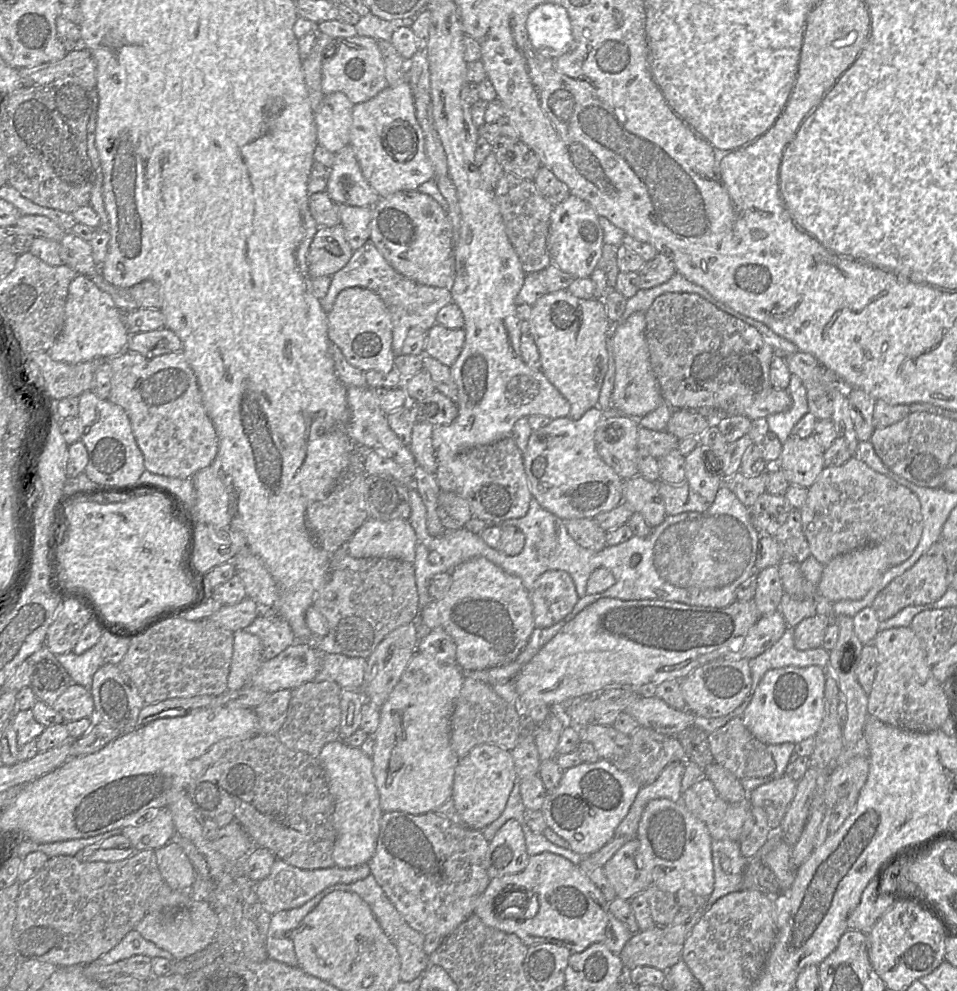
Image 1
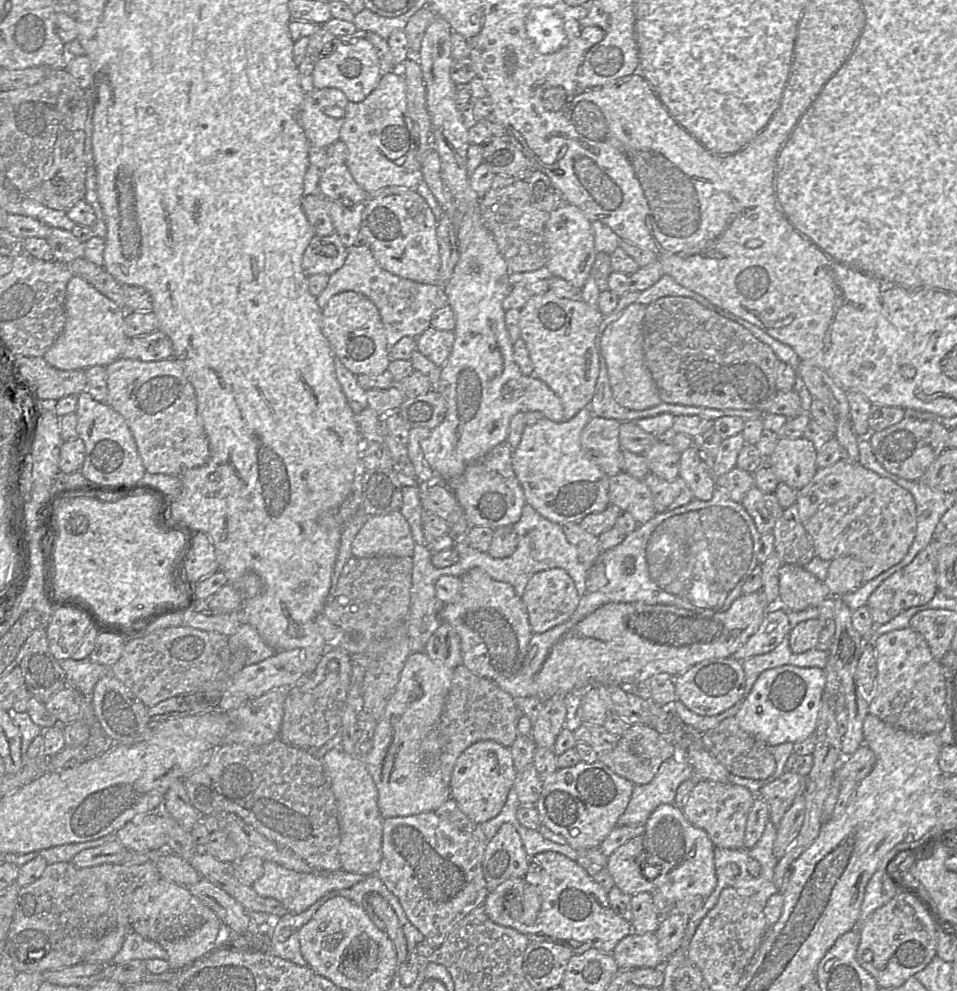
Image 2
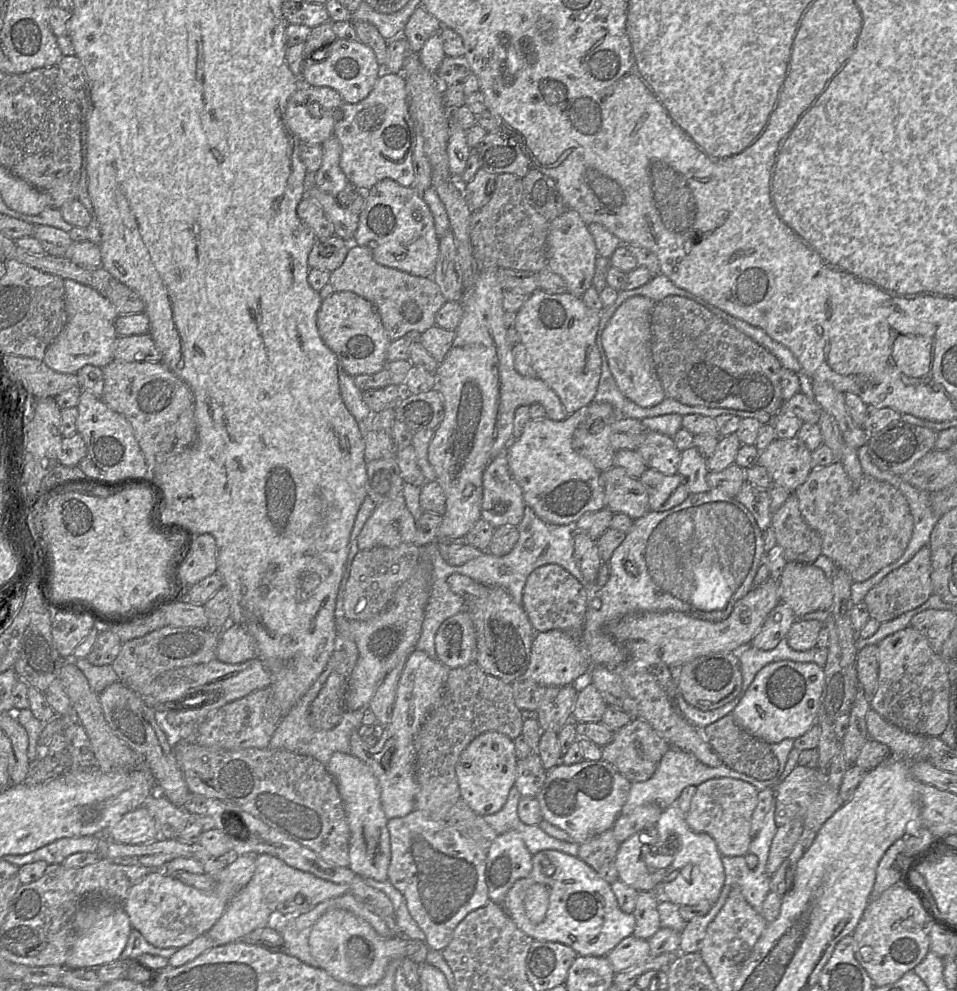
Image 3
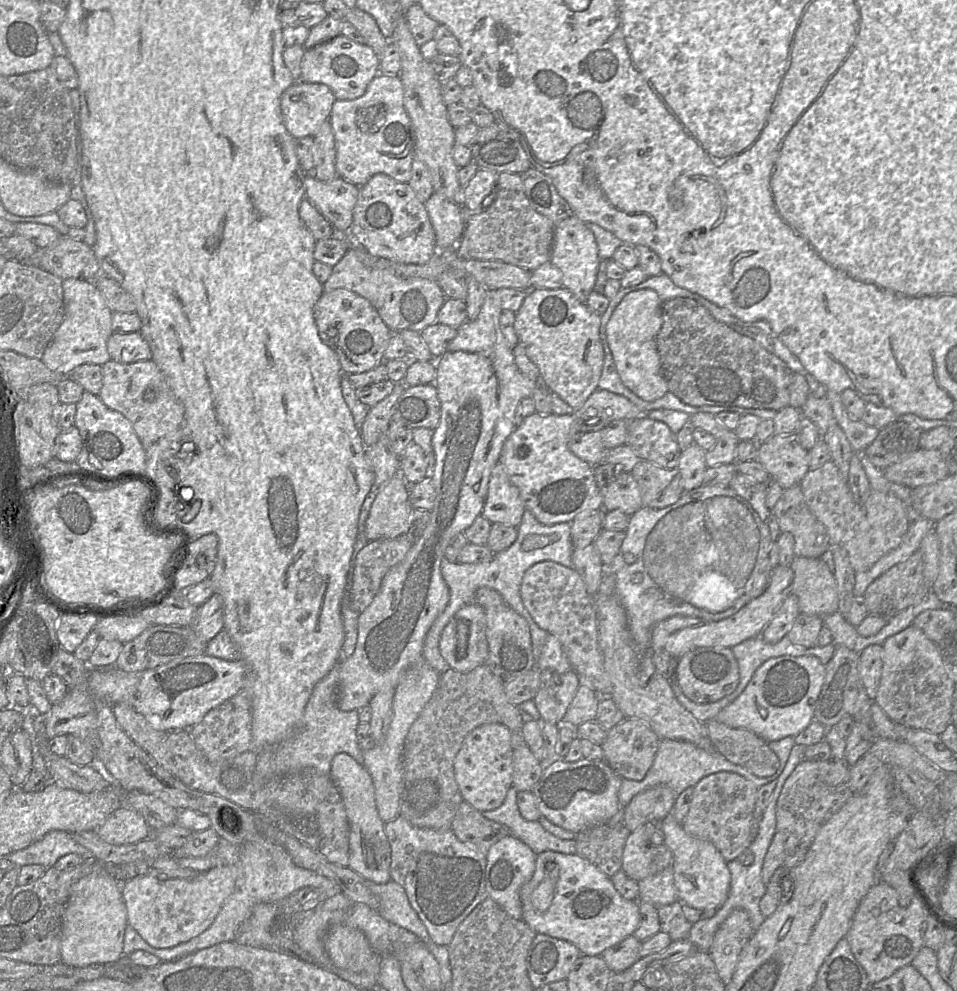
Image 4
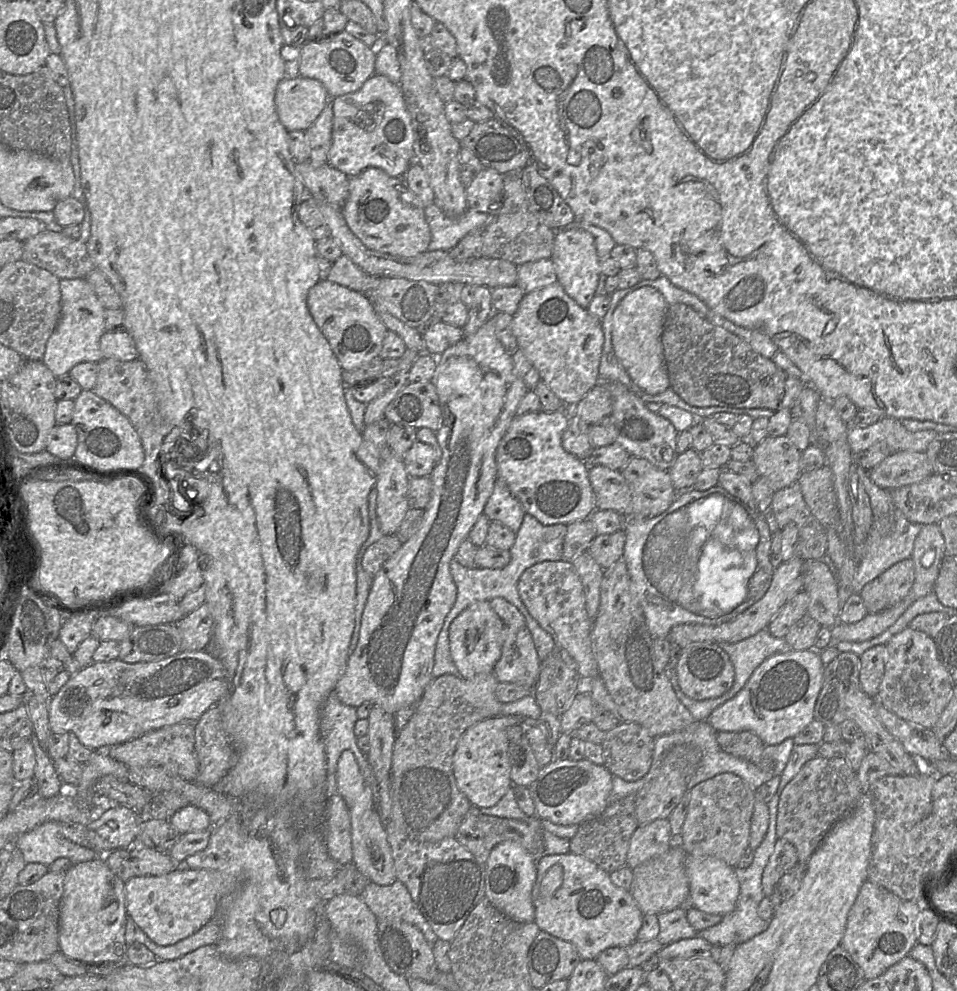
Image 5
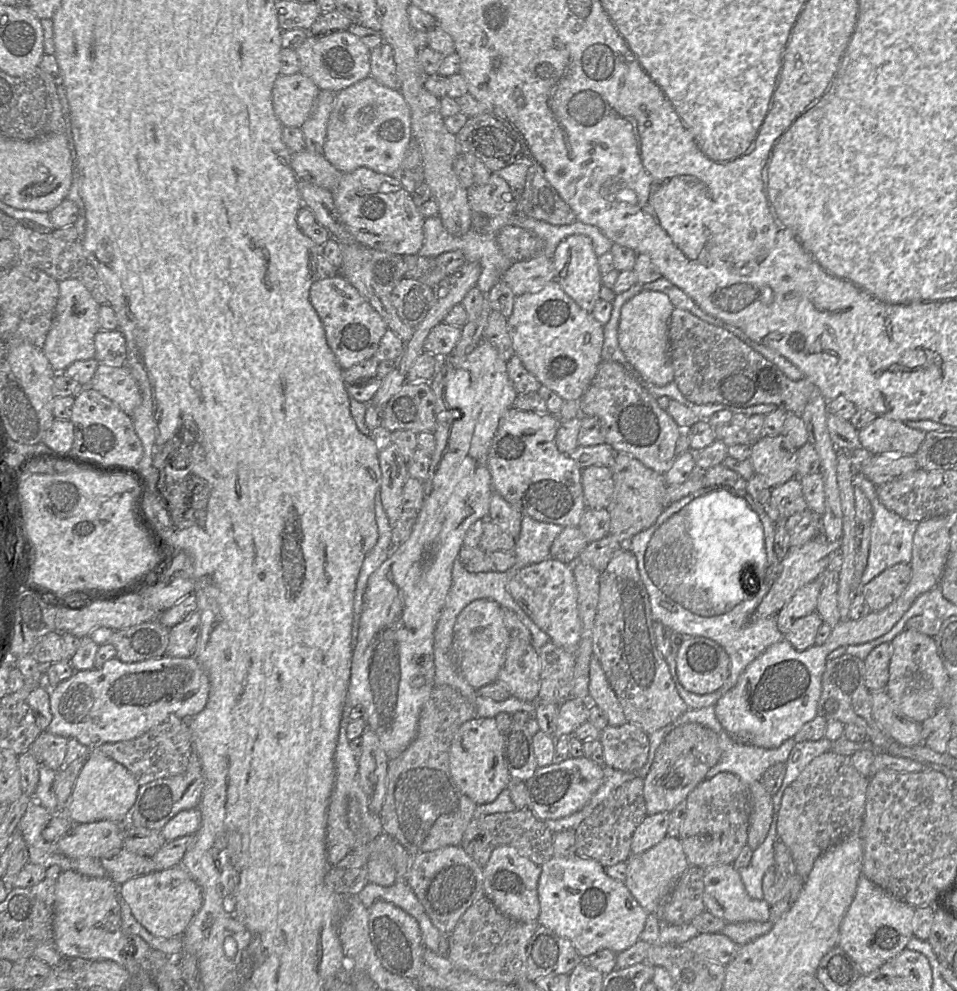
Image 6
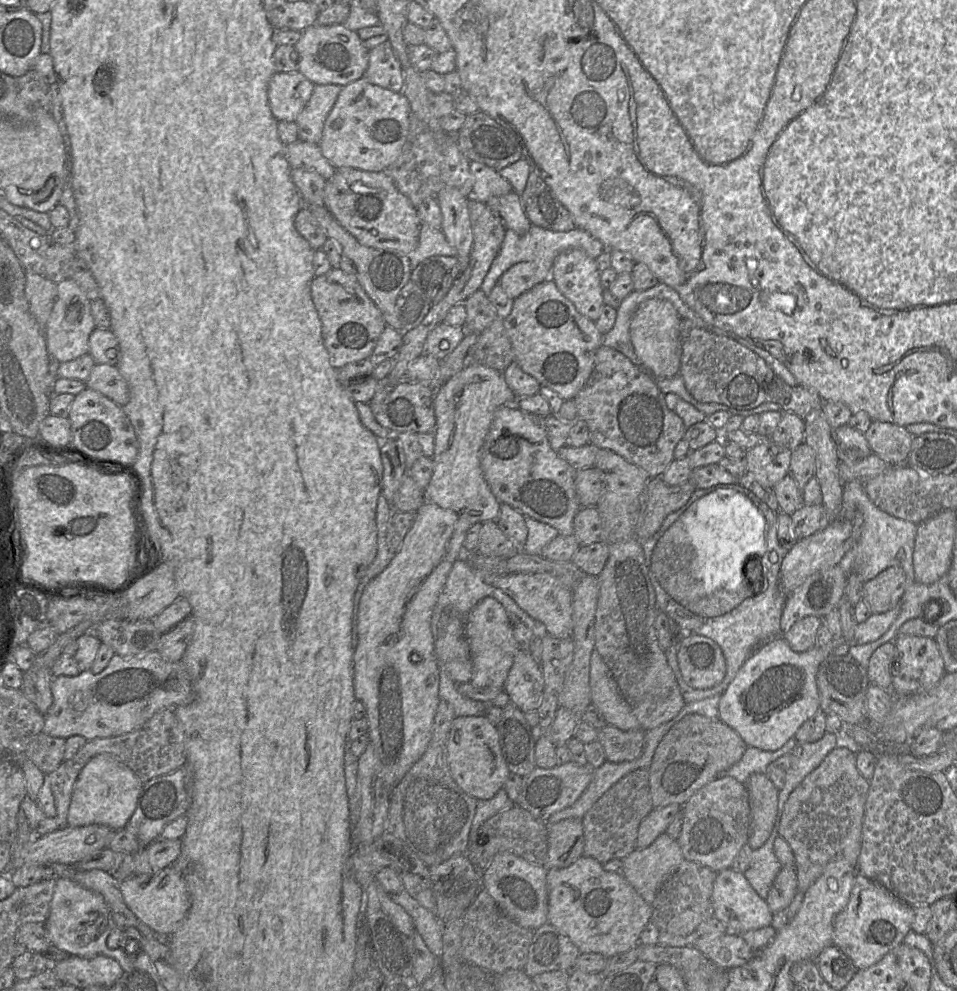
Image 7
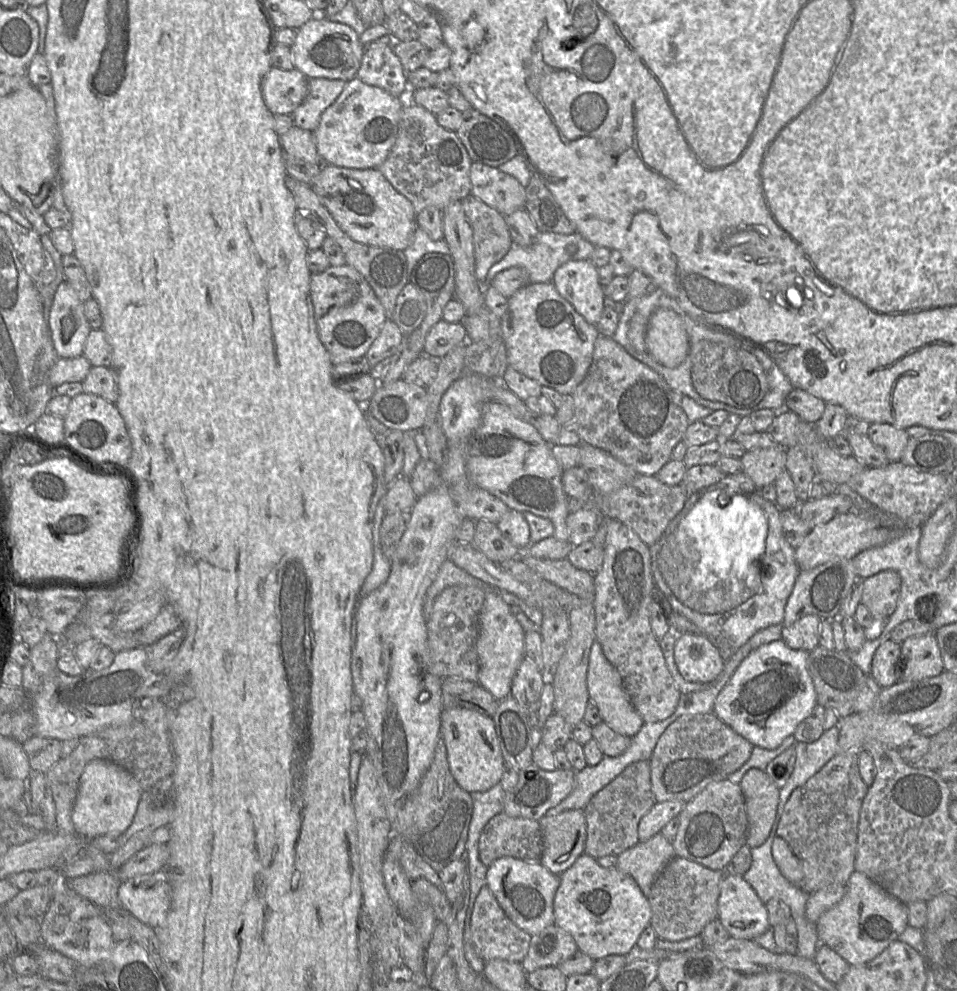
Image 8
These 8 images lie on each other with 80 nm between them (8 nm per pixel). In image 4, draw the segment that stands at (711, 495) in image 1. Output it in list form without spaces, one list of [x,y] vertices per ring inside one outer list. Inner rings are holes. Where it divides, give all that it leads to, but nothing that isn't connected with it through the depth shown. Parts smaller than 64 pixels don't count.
[[[695,443],[681,452],[677,470],[681,476],[684,492],[703,485],[704,473],[707,469],[705,454],[706,451]]]

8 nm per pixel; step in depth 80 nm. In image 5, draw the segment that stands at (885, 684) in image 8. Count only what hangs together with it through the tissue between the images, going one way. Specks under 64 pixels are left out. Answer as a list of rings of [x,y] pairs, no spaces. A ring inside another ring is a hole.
[[[877,645],[859,656],[861,660],[860,685],[863,692],[872,699],[876,699],[884,676],[886,654],[886,645]]]

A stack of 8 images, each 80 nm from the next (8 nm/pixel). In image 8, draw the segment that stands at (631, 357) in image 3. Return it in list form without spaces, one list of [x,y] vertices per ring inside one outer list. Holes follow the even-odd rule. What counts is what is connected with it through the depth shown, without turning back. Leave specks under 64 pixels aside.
[[[658,308],[649,318],[645,345],[651,357],[668,368],[680,365],[689,353],[683,320],[668,308]]]

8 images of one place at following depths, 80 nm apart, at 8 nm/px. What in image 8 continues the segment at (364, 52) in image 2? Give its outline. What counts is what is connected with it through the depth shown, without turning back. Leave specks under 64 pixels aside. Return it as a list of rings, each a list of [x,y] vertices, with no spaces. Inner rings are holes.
[[[313,17],[297,29],[296,39],[291,46],[294,67],[309,79],[326,78],[349,81],[356,77],[363,53],[364,46],[352,27],[333,22],[325,17]]]

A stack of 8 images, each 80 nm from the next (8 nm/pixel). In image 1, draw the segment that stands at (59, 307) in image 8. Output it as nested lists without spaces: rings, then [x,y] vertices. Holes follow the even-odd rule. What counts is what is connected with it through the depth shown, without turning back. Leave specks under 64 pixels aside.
[[[78,274],[68,288],[63,329],[47,353],[54,361],[69,364],[94,358],[111,359],[126,350],[130,335],[125,315],[115,305],[112,297],[101,290],[90,277]]]

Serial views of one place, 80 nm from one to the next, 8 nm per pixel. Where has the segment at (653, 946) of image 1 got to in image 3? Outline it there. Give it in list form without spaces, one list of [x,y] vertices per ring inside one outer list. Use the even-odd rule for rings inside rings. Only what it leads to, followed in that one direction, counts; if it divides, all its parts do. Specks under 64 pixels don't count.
[[[630,935],[622,939],[607,955],[615,973],[630,969],[651,957],[648,940]]]

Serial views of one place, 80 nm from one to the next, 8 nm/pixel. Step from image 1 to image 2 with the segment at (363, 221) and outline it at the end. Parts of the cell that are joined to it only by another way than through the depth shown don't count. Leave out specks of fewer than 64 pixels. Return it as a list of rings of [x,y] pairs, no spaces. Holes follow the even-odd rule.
[[[325,198],[327,212],[329,213],[335,233],[338,234],[343,244],[348,248],[358,244],[362,214],[365,202],[346,207],[343,204]]]

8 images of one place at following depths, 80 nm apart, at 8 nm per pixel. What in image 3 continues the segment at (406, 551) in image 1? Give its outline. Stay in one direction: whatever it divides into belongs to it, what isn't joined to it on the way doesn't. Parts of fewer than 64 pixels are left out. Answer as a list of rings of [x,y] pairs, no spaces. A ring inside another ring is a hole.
[[[403,494],[375,506],[364,523],[358,538],[359,550],[376,546],[396,547],[401,543],[413,543],[415,520],[408,510]]]

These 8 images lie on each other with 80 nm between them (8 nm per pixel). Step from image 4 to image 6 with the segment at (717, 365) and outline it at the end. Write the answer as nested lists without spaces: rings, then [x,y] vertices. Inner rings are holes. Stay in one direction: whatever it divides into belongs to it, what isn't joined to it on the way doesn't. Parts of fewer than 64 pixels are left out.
[[[673,309],[668,342],[673,381],[682,395],[694,404],[723,405],[727,409],[773,404],[788,414],[800,415],[810,399],[818,394],[817,387],[808,379],[789,379],[776,365],[732,333],[704,322],[687,310]]]

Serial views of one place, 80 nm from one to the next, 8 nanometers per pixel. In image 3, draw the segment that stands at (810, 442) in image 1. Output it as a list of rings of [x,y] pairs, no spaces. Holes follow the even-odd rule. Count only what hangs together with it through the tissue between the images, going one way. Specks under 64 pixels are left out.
[[[797,437],[776,439],[760,452],[759,465],[766,468],[774,482],[794,493],[808,478],[812,471],[812,452]]]

